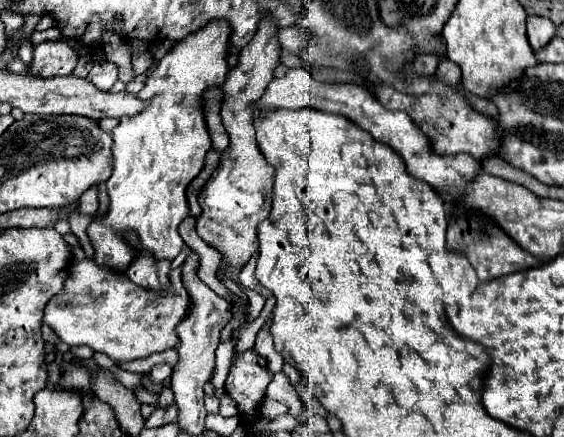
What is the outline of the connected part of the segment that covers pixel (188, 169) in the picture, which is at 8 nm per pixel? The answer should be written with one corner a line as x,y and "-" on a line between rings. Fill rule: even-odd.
209,21
199,33
193,33
191,37
179,41
159,61
157,69
145,81
145,87
139,91
139,99
151,101
149,107
133,117
121,117
121,123
113,129
113,173
105,183
109,195
109,209
105,213
93,215
93,221
87,227
89,241
95,249
93,261
97,265
109,267
111,271
123,275
137,257
139,249
149,251
155,261
173,261
183,249
183,239
179,237
177,227
189,215
185,189
203,169
205,153
211,147
201,109
201,93
209,85
223,85
227,73
227,43
229,29
225,21
-
131,229
139,237
139,249
135,249
135,245
131,245
125,237

